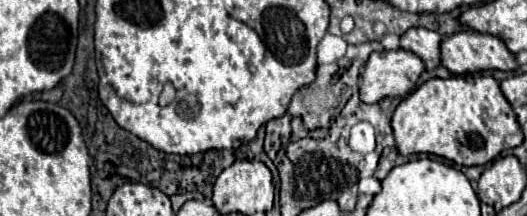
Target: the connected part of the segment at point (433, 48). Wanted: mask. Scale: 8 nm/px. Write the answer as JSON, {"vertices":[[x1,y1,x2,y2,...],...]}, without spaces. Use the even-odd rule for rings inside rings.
{"vertices":[[418,27,418,29,408,29,400,37,400,49,416,53,428,71,436,69,440,65,440,35,436,31]]}

